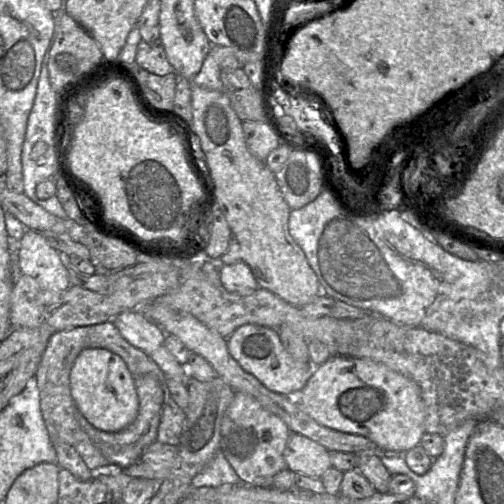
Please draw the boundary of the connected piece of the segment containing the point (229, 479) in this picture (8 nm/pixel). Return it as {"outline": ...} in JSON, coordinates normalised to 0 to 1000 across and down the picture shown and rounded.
{"outline":[[[437,895],[423,913],[379,954],[379,966],[433,966],[438,962],[476,962],[478,952]]]}

